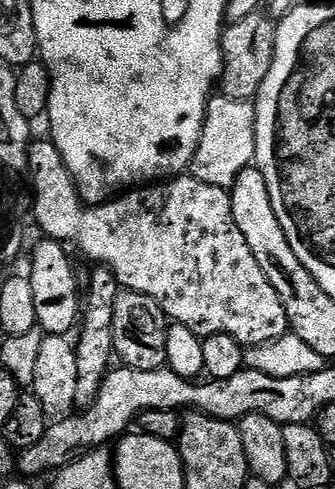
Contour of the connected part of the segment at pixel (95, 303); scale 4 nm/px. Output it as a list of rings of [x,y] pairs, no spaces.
[[[92,266],[91,280],[85,283],[85,294],[81,299],[81,326],[78,328],[79,341],[74,344],[77,365],[77,389],[75,407],[82,409],[88,407],[95,399],[101,387],[101,381],[113,367],[113,305],[117,305],[120,293],[117,277],[107,267]]]

